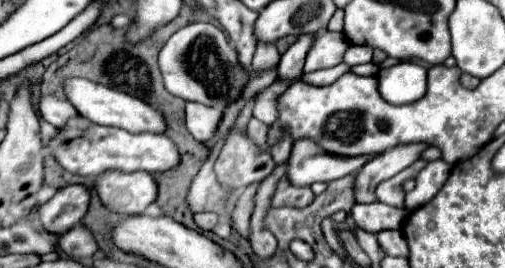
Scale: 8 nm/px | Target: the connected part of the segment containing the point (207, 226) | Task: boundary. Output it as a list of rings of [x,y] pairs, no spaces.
[[[201,212],[201,214],[197,214],[195,224],[197,224],[201,230],[211,230],[211,228],[217,224],[217,214],[213,214],[213,212]]]

